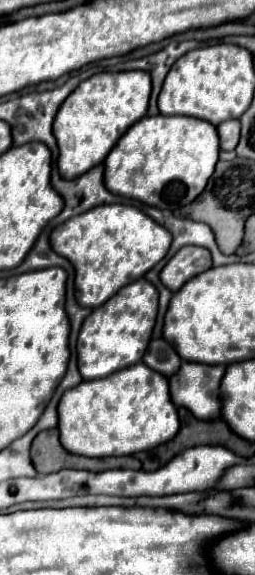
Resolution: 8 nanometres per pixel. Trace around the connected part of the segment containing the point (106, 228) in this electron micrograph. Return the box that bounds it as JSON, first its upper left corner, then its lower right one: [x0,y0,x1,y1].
[50,205,172,307]

